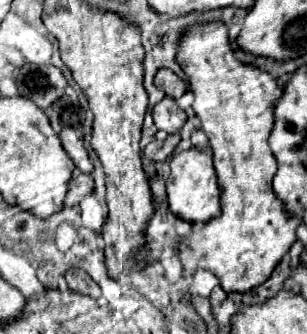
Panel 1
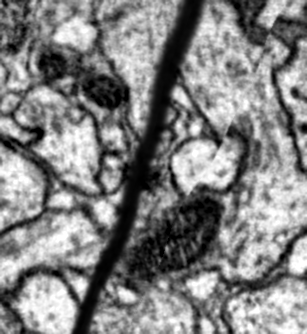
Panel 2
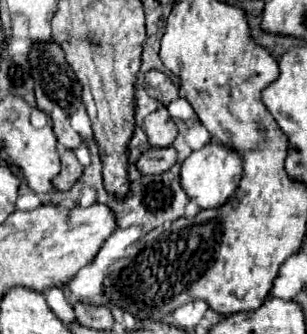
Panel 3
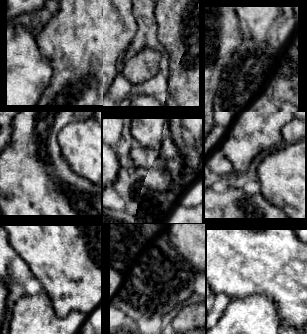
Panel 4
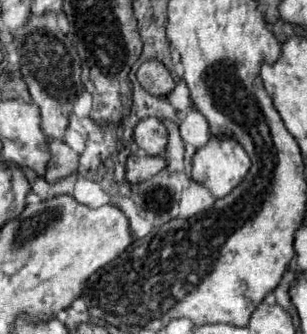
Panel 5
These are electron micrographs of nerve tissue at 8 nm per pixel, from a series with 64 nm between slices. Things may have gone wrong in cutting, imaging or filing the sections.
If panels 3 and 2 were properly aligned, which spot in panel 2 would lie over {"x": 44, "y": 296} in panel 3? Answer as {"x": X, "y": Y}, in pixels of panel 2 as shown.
{"x": 74, "y": 290}

